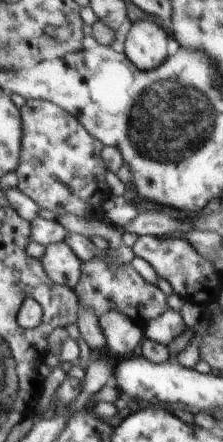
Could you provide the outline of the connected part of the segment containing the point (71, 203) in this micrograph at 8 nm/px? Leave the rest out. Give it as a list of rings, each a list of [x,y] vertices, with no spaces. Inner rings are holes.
[[[27,99],[21,112],[24,137],[22,140],[22,163],[16,172],[19,179],[18,188],[37,202],[40,208],[47,208],[54,212],[57,218],[71,213],[89,220],[106,219],[103,204],[113,193],[105,182],[107,173],[110,172],[103,157],[105,144],[98,140],[88,128],[85,128],[78,117],[54,102]]]

